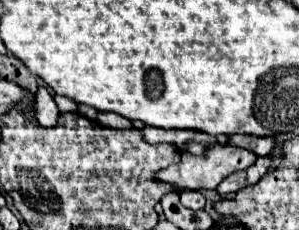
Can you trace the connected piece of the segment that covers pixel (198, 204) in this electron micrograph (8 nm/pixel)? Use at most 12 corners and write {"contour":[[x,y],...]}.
{"contour":[[183,190],[181,204],[191,210],[203,210],[205,198],[197,190]]}

